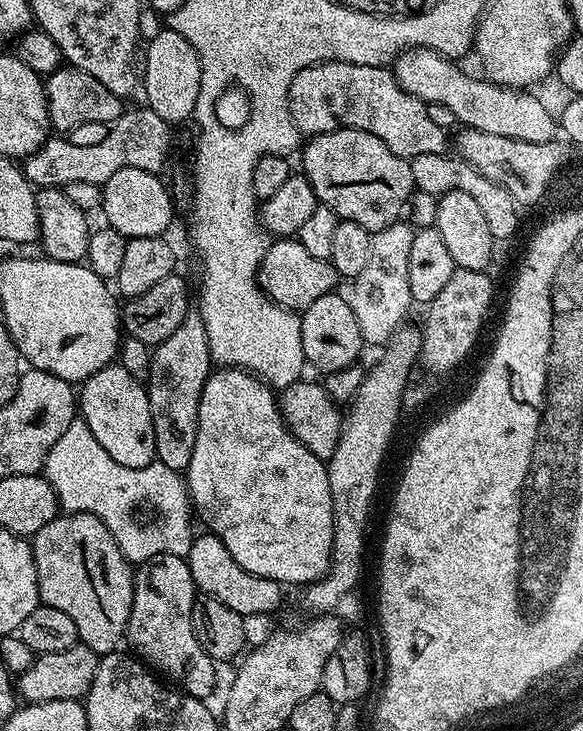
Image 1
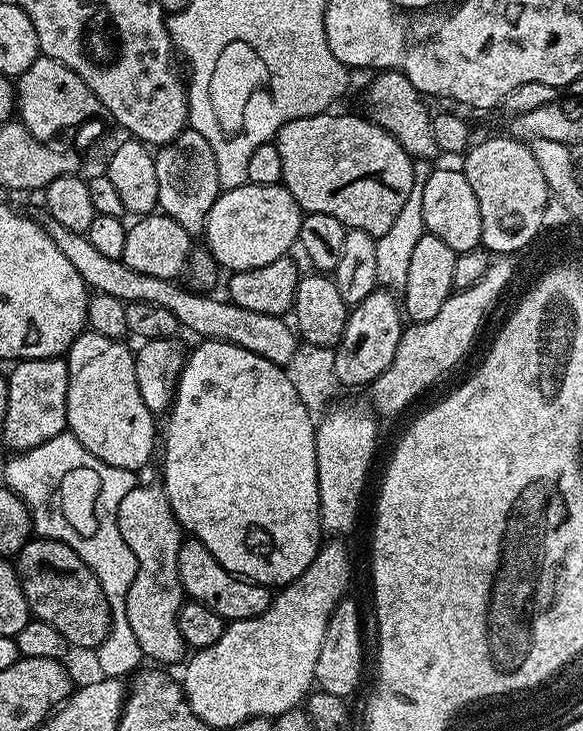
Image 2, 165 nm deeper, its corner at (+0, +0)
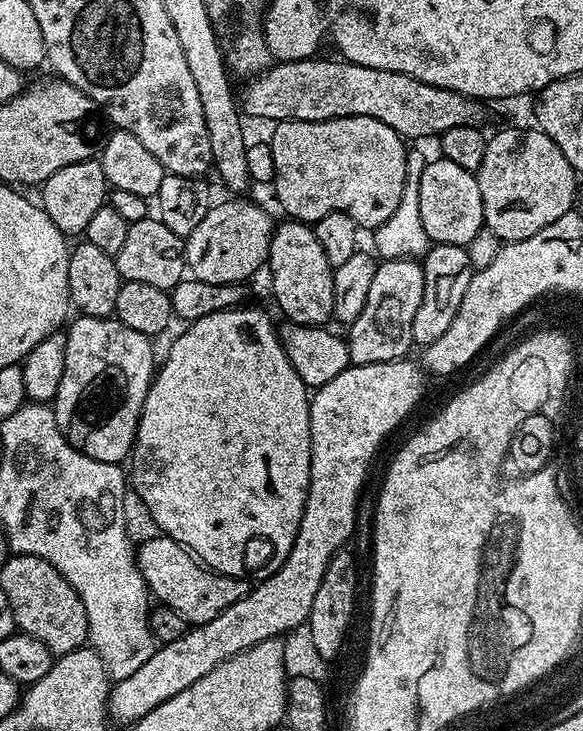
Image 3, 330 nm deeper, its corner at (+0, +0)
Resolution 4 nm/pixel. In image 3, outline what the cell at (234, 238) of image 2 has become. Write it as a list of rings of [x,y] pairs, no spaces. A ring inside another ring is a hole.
[[[228,198],[221,204],[213,203],[206,218],[194,226],[186,238],[184,258],[191,279],[215,284],[239,284],[248,282],[256,271],[265,267],[274,220],[268,217],[264,208],[244,200],[248,198]]]

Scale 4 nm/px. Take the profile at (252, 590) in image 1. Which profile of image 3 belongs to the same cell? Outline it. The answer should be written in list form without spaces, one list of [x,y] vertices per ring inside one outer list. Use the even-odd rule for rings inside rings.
[[[155,534],[144,545],[136,548],[136,565],[146,582],[149,593],[156,596],[163,607],[182,614],[189,624],[205,624],[210,618],[218,618],[222,610],[234,606],[250,590],[247,579],[238,576],[227,576],[216,572],[213,568],[200,563],[187,548],[182,547],[174,538],[163,534]]]

